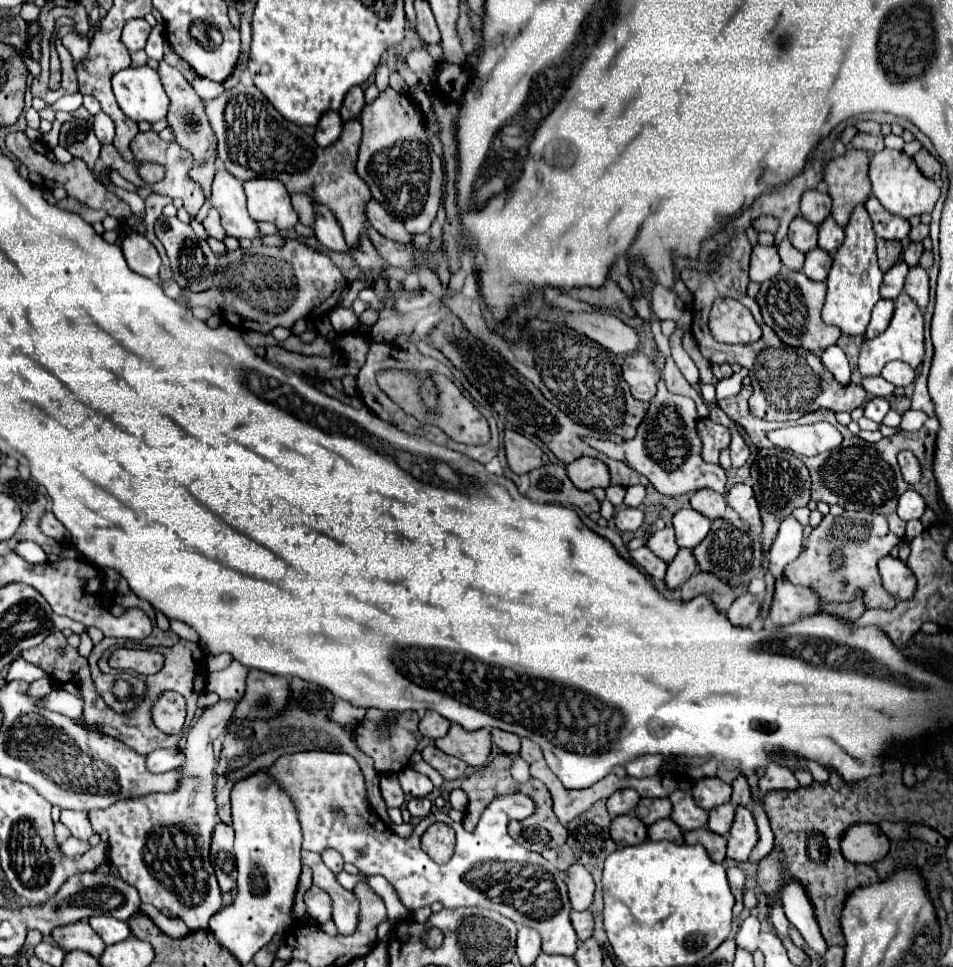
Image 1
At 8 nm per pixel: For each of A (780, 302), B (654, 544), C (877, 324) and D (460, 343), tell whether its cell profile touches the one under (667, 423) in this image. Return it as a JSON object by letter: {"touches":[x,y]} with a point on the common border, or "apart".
{"A":"apart","B":"apart","C":"apart","D":{"touches":[614,458]}}

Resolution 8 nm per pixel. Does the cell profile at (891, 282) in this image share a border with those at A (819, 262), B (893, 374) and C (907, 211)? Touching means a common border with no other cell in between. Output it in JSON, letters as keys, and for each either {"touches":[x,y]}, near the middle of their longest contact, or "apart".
{"A":"apart","B":"apart","C":"apart"}

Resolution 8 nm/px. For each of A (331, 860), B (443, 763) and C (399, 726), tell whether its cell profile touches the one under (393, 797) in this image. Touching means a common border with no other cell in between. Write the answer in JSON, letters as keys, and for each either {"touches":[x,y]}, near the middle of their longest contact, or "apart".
{"A":"apart","B":"apart","C":{"touches":[388,774]}}

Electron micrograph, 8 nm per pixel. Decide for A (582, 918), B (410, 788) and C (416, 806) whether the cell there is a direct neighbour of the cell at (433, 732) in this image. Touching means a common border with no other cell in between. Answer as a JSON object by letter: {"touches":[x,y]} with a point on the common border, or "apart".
{"A":"apart","B":"apart","C":"apart"}

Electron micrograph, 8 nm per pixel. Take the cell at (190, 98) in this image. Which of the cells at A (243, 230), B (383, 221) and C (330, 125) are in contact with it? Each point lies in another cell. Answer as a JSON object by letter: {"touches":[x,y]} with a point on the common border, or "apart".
{"A":{"touches":[211,183]},"B":"apart","C":"apart"}

